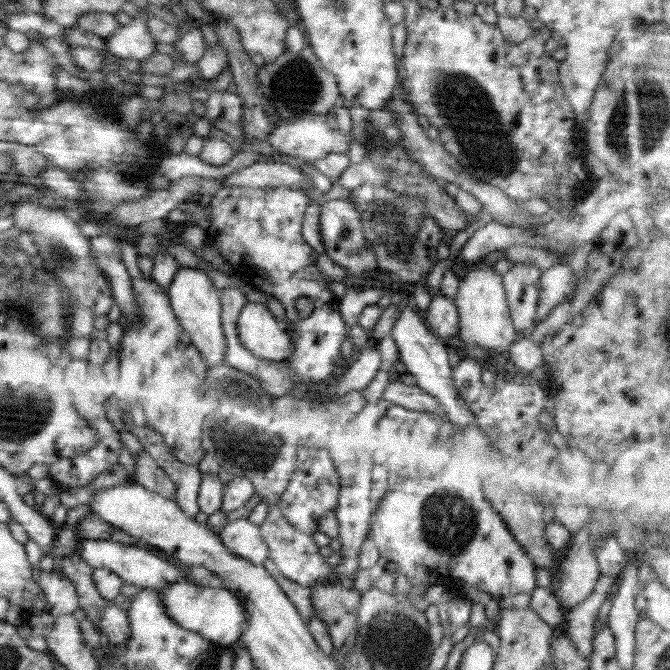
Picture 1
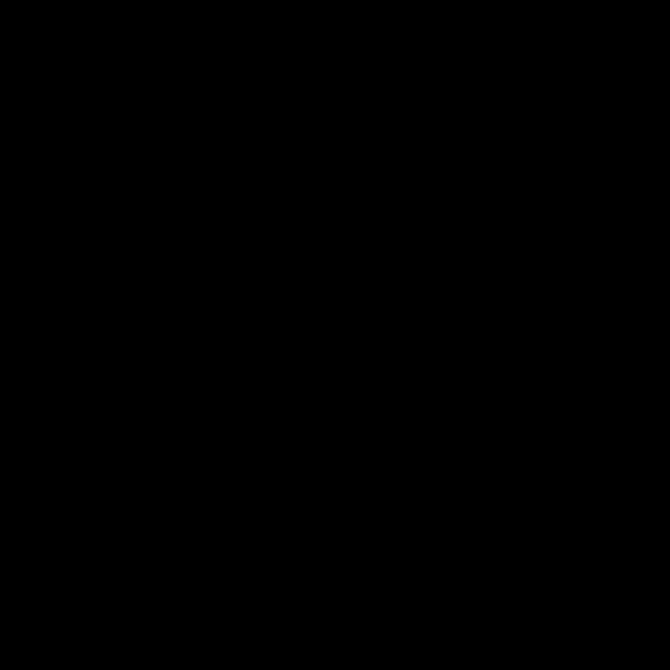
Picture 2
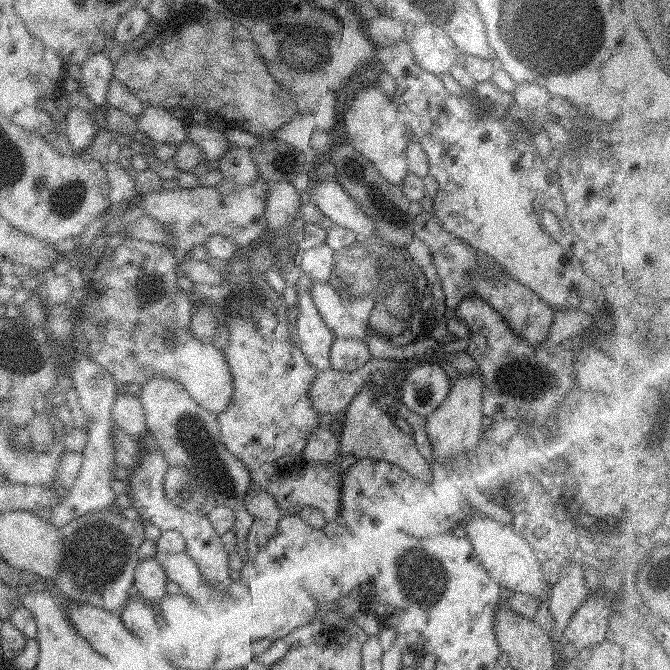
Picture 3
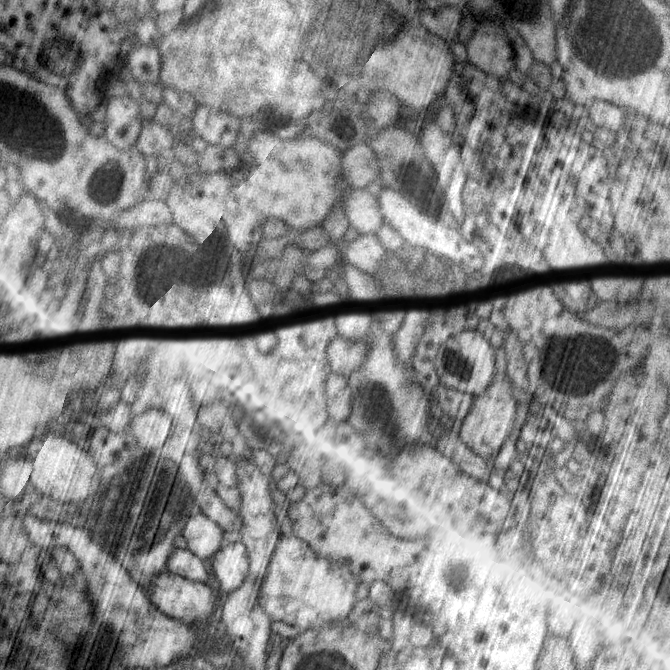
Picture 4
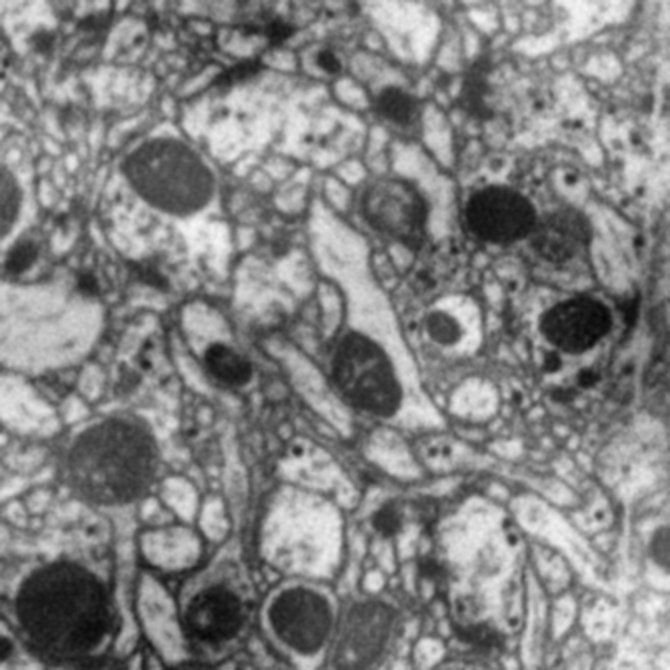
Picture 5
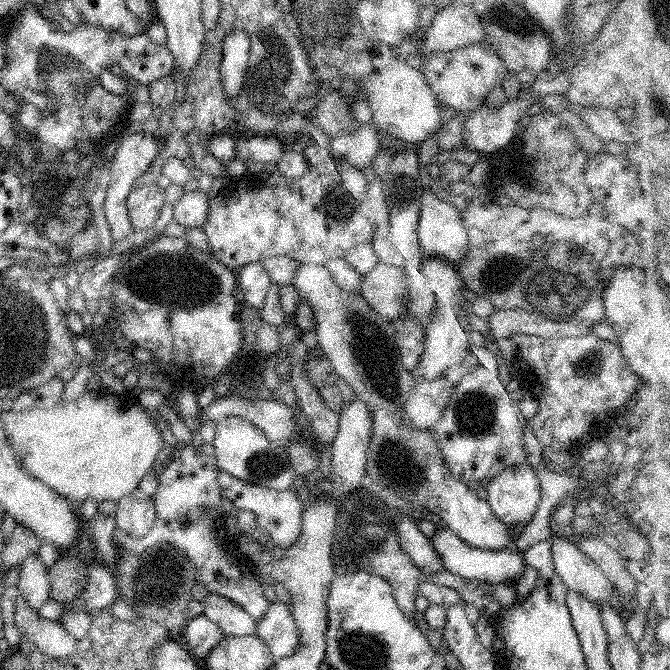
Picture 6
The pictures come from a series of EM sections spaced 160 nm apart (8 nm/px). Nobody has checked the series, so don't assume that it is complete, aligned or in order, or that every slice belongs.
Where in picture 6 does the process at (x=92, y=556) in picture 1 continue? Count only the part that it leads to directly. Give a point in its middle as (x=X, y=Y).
(x=244, y=659)

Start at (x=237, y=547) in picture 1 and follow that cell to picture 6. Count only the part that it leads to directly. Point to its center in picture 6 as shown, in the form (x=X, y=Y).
(x=278, y=629)

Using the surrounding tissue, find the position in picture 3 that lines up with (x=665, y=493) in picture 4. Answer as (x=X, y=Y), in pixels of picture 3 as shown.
(x=653, y=495)

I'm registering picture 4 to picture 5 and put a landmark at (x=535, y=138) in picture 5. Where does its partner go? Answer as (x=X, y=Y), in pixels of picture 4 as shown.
(x=553, y=213)

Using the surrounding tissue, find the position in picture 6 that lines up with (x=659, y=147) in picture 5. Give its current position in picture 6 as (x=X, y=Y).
(x=651, y=184)

